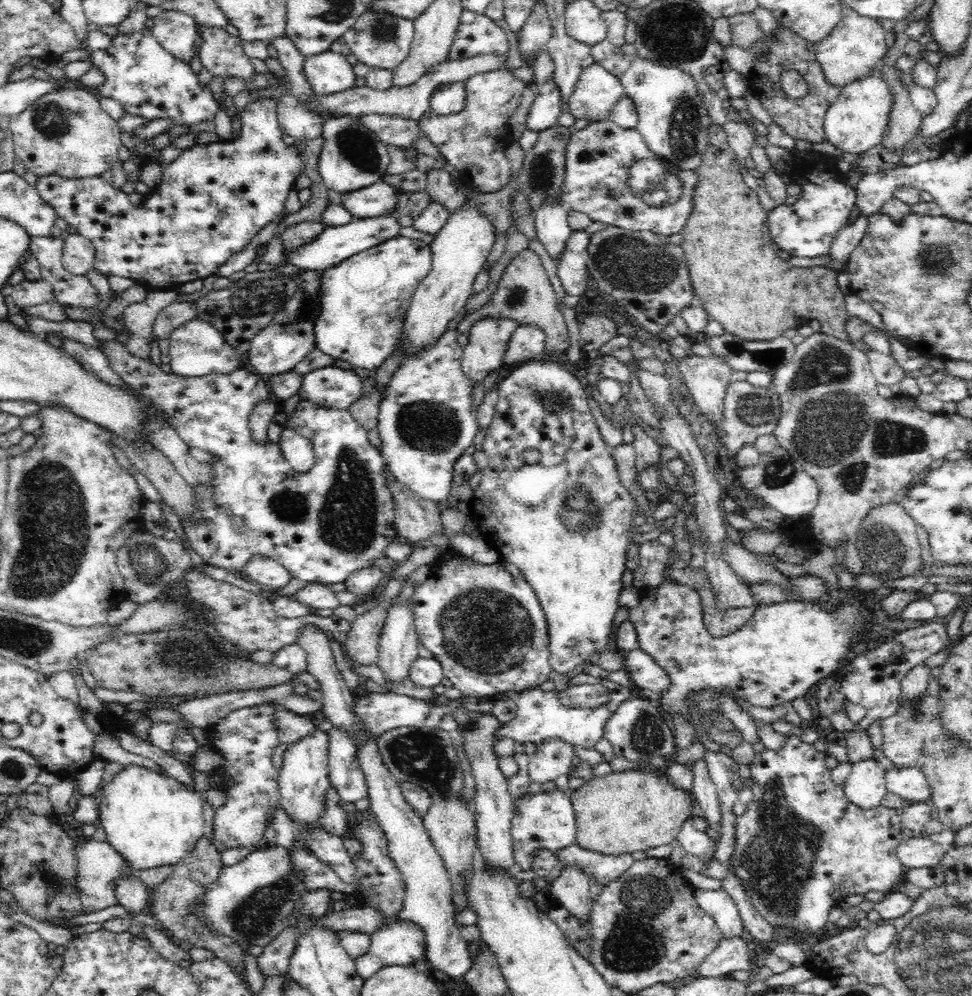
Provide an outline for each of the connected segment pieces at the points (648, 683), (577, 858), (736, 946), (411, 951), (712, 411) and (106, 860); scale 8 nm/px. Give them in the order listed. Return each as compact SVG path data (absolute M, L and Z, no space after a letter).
M642 650L624 653L625 670L635 688L650 690L654 693L666 692L670 688L671 678L653 659Z
M576 843L555 851L555 855L563 869L568 868L570 864L577 864L585 876L592 876L601 886L616 880L635 861L631 854L606 855L602 852L592 852L587 848L582 848Z
M741 936L722 938L718 946L695 968L694 979L702 976L725 976L732 970L754 972L758 965L749 962L748 941Z
M410 920L396 921L384 928L378 928L370 934L368 952L355 959L355 967L362 980L368 980L381 968L387 966L410 966L418 960L425 960L424 931Z
M688 355L676 361L690 396L712 424L714 432L723 417L723 398L733 368L721 356Z
M89 838L76 848L76 887L80 891L80 898L84 906L82 913L100 912L118 905L115 888L120 878L134 874L132 867L120 852L112 848L108 841L98 841Z

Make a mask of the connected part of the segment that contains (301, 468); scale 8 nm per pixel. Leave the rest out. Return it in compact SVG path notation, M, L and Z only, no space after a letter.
M289 425L282 430L278 446L296 473L307 473L315 463L313 444Z

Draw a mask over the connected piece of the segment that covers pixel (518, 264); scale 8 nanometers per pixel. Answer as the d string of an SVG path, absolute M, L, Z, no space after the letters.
M524 249L522 252L518 252L510 260L510 264L506 266L504 275L501 277L491 299L476 312L464 316L455 326L455 329L460 333L468 332L473 322L477 318L482 317L510 318L510 320L516 320L520 326L531 324L541 328L545 334L545 348L547 351L557 351L564 354L569 347L566 322L562 312L560 312L554 288L542 265L542 261L540 261L540 257L531 249Z

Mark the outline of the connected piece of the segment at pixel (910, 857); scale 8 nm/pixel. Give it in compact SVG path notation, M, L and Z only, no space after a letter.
M927 837L903 839L897 846L897 857L906 868L931 867L940 863L948 846L940 845Z

